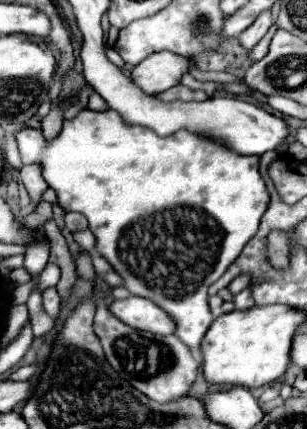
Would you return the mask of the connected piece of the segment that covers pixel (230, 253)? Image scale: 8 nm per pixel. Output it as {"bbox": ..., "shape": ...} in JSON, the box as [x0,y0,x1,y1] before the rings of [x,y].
{"bbox":[16,110,270,350],"shape":[[[114,110],[78,112],[72,120],[64,120],[62,132],[52,142],[42,140],[40,130],[32,128],[20,130],[16,142],[23,165],[42,164],[42,176],[56,192],[62,210],[80,212],[88,218],[96,236],[96,254],[106,258],[122,276],[124,288],[160,306],[174,320],[174,334],[196,350],[214,320],[208,306],[208,288],[254,236],[270,200],[258,174],[258,156],[234,154],[186,130],[160,138],[150,128],[126,126]]]}

